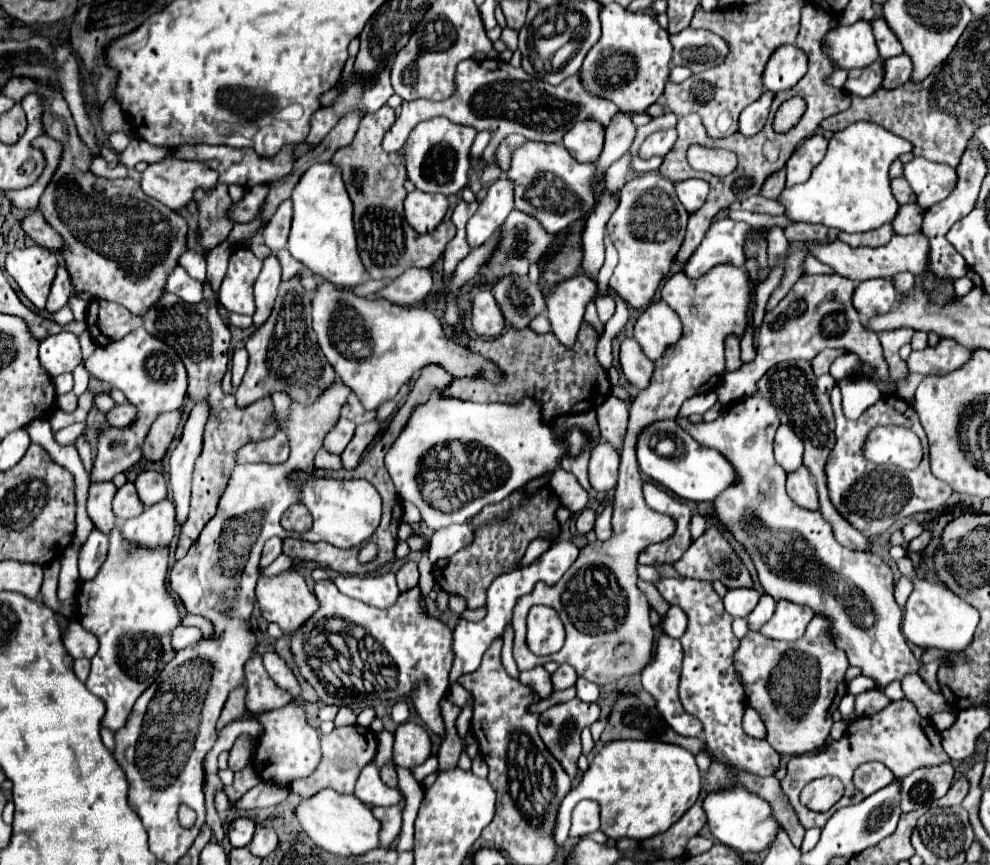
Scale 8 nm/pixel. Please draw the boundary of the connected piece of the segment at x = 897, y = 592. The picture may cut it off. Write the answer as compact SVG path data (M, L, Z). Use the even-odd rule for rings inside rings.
M901 578L899 582L897 582L897 588L894 588L894 596L897 604L905 604L907 598L911 594L911 580L909 578Z

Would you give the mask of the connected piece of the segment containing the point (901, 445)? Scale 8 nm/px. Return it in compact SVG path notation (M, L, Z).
M877 426L871 430L865 454L871 462L895 464L905 470L917 468L923 456L919 438L903 426Z

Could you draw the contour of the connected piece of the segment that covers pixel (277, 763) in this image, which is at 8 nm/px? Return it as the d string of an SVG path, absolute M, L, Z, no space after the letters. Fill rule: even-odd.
M289 702L279 710L259 714L257 720L263 724L259 738L259 750L255 752L253 766L265 782L289 786L295 778L311 774L319 764L319 732L307 724L305 710L299 702Z

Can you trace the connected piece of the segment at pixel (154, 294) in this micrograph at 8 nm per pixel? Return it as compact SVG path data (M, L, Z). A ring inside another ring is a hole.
M19 76L11 78L1 94L9 98L39 94L43 98L43 130L63 144L61 162L39 200L39 212L63 238L59 254L67 264L73 288L89 292L91 298L117 302L131 314L145 314L165 294L167 276L187 252L187 222L143 194L135 180L109 180L91 172L91 150L81 140L67 102L57 88Z

